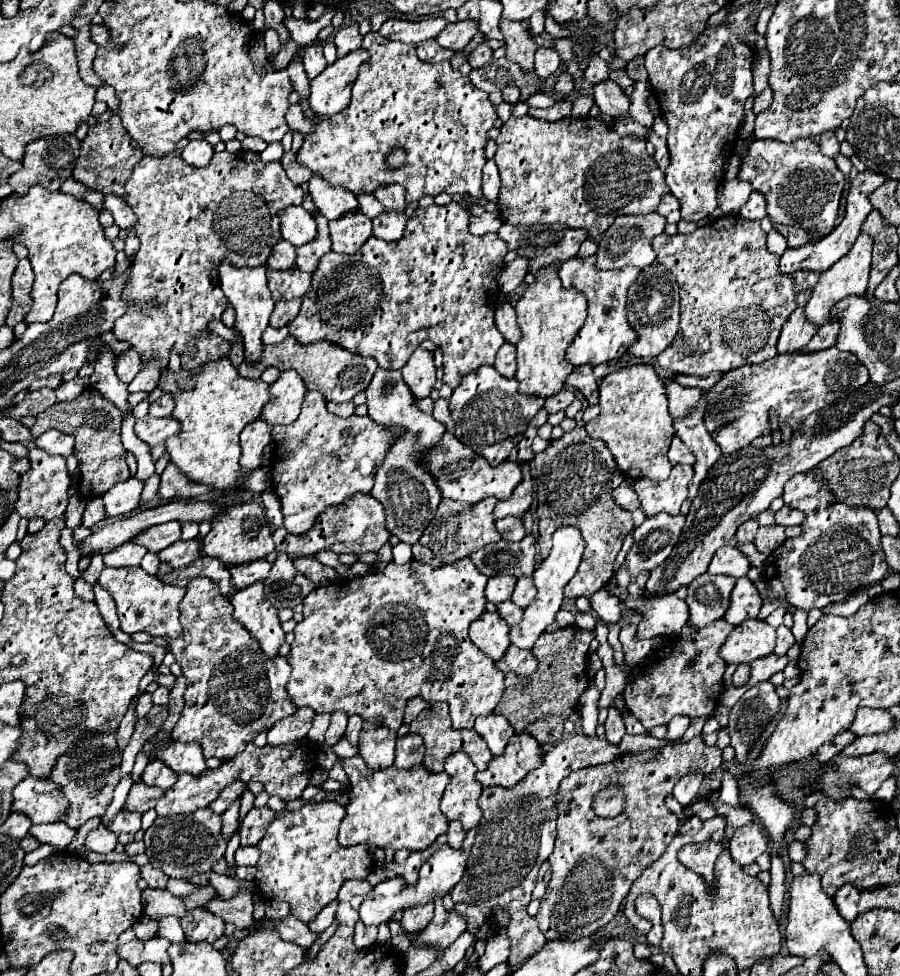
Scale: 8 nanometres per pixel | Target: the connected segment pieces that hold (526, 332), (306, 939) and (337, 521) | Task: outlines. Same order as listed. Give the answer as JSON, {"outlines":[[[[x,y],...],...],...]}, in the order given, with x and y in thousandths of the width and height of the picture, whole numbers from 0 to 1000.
{"outlines":[[[[604,274],[573,310],[576,333],[580,337],[580,347],[573,353],[573,388],[578,392],[578,403],[598,403],[604,409],[624,401],[629,386],[638,380],[638,374],[629,370],[629,358],[651,329],[651,304],[638,296],[627,296],[620,286],[620,276],[622,274]]],[[[324,938],[318,940],[318,942],[304,944],[304,946],[296,946],[296,948],[291,948],[289,952],[307,952],[316,964],[324,964],[324,966],[333,968],[336,972],[344,972],[344,968],[356,960],[356,958],[347,956],[340,946],[331,944],[331,942],[324,940]]],[[[393,505],[387,509],[380,517],[371,517],[353,530],[353,538],[344,542],[344,546],[338,548],[322,548],[316,540],[304,544],[304,556],[307,564],[294,571],[299,577],[303,577],[309,567],[320,567],[322,571],[329,569],[349,569],[356,563],[367,563],[371,567],[420,567],[427,556],[431,556],[433,544],[429,542],[429,530],[427,519],[422,513],[418,513],[413,507]]]]}

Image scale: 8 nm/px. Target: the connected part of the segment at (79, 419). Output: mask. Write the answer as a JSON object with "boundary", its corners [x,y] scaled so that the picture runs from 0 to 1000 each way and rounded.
{"boundary":[[[98,397],[82,411],[62,413],[53,421],[40,425],[40,435],[33,442],[38,450],[53,440],[71,442],[84,450],[82,464],[89,476],[87,503],[93,511],[107,511],[116,507],[124,497],[140,493],[144,489],[140,476],[140,462],[133,454],[133,435],[136,435],[136,421],[124,411],[118,411],[104,397]]]}

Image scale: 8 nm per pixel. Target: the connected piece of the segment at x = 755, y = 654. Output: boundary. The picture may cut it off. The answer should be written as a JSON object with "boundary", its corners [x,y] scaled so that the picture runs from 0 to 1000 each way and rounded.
{"boundary":[[[829,634],[811,647],[807,653],[800,673],[807,679],[836,679],[860,667],[862,644],[842,634]]]}

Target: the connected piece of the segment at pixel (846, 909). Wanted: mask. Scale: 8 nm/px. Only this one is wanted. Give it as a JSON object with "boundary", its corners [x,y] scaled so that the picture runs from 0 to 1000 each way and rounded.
{"boundary":[[[938,907],[927,917],[933,938],[944,946],[953,940],[953,921],[956,921],[956,911],[951,911],[949,907]]]}

